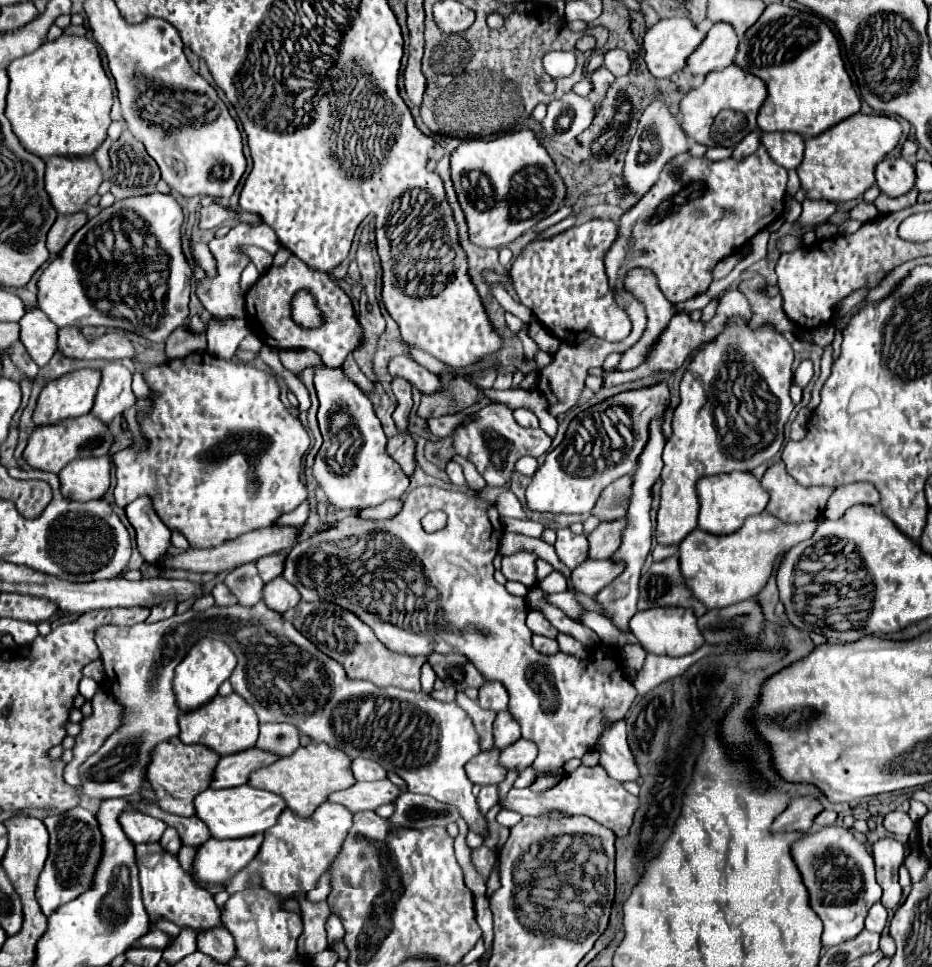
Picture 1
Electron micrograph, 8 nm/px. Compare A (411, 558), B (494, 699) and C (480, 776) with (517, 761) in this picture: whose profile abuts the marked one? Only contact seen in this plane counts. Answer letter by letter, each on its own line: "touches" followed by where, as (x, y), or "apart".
A: touches (535, 745)
B: apart
C: touches (501, 763)

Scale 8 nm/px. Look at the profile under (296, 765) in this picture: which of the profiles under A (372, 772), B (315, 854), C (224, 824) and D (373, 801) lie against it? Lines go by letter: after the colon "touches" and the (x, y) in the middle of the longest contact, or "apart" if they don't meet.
A: touches (352, 771)
B: touches (302, 815)
C: touches (269, 791)
D: touches (341, 789)

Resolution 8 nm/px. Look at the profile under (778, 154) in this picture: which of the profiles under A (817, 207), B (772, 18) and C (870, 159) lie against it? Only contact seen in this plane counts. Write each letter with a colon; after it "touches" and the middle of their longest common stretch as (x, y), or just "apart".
A: apart
B: touches (783, 131)
C: touches (803, 152)

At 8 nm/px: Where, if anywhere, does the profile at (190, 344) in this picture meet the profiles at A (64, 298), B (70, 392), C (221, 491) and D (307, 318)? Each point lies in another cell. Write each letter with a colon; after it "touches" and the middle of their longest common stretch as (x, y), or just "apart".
A: touches (171, 332)
B: apart
C: touches (187, 354)
D: apart

